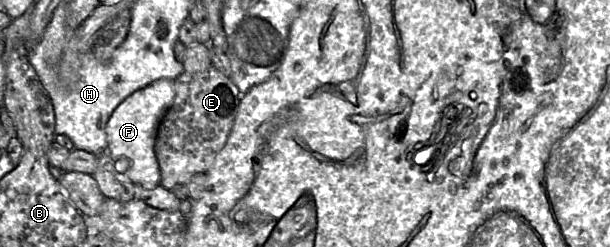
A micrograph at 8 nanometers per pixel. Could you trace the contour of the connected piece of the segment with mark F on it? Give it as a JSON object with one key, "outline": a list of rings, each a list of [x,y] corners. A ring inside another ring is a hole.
{"outline":[[[159,79],[128,96],[112,113],[107,126],[107,149],[116,169],[126,174],[134,184],[154,189],[161,182],[155,143],[159,126],[175,98],[175,82]]]}

